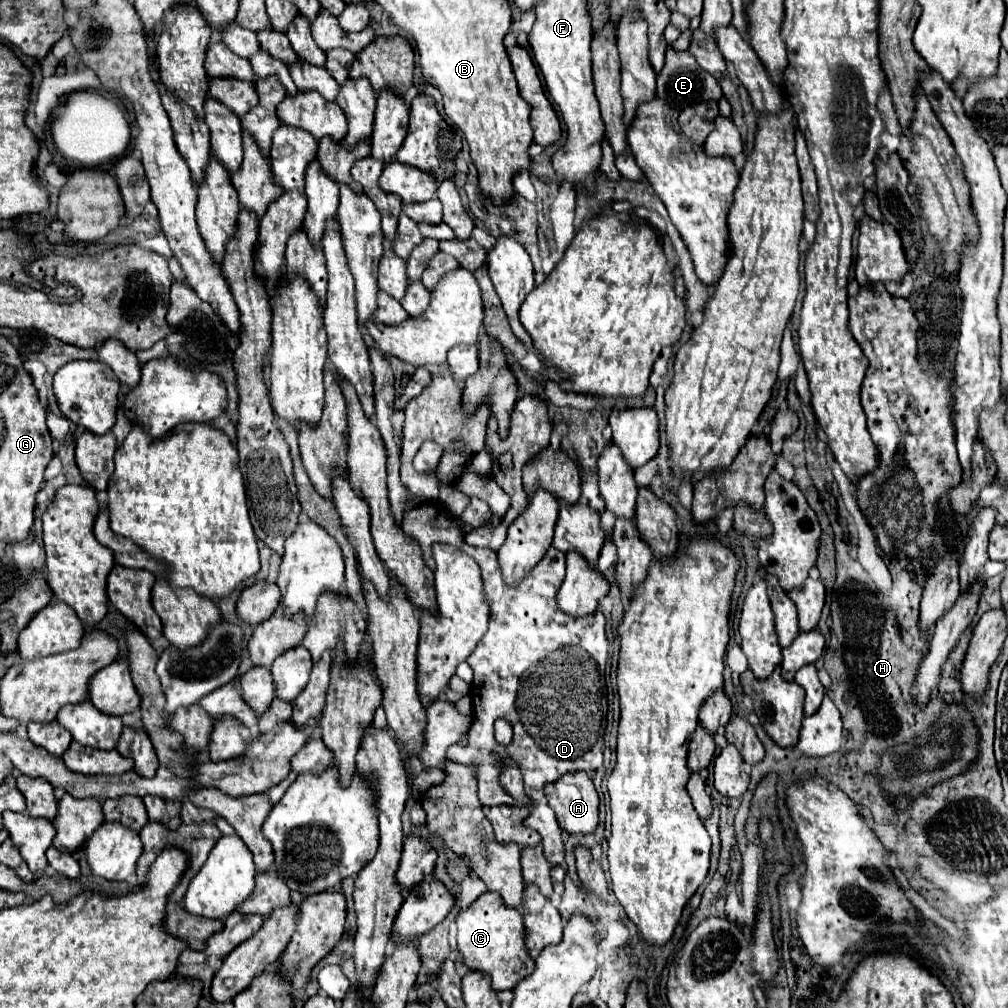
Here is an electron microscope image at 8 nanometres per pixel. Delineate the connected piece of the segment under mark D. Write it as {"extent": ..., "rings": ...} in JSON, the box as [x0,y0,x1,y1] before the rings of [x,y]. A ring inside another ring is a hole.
{"extent":[403,500,609,806],"rings":[[[427,500],[421,506],[411,508],[405,514],[403,530],[407,538],[411,538],[417,546],[421,546],[425,564],[433,564],[431,558],[431,544],[433,542],[447,542],[455,548],[463,550],[481,568],[485,594],[491,600],[491,618],[489,618],[489,630],[479,640],[473,654],[467,658],[469,666],[475,672],[475,680],[471,684],[471,700],[473,700],[473,724],[469,730],[469,744],[467,748],[461,748],[459,744],[451,746],[447,752],[449,760],[473,766],[477,772],[479,782],[479,800],[483,806],[501,806],[501,804],[515,805],[515,801],[497,782],[499,770],[495,766],[495,758],[511,758],[521,766],[525,792],[535,802],[547,802],[545,798],[545,784],[559,780],[563,774],[575,774],[575,772],[587,772],[593,774],[599,766],[603,766],[603,698],[605,698],[605,664],[609,658],[609,640],[605,632],[605,616],[597,610],[593,616],[587,618],[569,618],[559,612],[555,604],[555,594],[565,578],[565,554],[549,548],[543,560],[533,568],[533,572],[527,574],[527,578],[517,588],[507,588],[503,584],[503,576],[497,564],[497,552],[491,548],[473,548],[465,544],[465,534],[457,526],[457,522],[451,518],[451,514],[445,512],[445,506],[439,500]],[[497,718],[505,718],[513,726],[513,740],[507,746],[501,746],[493,736],[493,722]]]}

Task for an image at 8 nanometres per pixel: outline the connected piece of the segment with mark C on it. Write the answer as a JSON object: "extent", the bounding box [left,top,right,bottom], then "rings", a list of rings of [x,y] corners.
{"extent":[457,892,535,992],"rings":[[[485,892],[469,904],[465,912],[457,916],[457,950],[467,970],[477,970],[491,976],[491,988],[495,992],[513,990],[515,984],[535,970],[535,961],[523,942],[525,928],[519,910],[511,910],[503,904],[497,892]]]}

